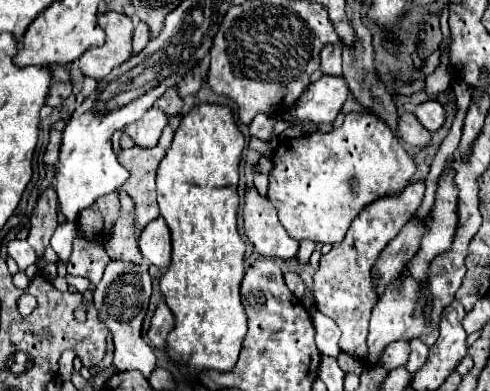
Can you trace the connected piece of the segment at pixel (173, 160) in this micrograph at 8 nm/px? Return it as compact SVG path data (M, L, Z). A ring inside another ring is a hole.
M200 104L182 114L172 146L156 174L160 214L172 232L172 266L160 280L164 300L176 316L176 326L168 334L168 354L174 362L186 364L192 372L206 368L232 370L246 336L246 312L240 302L240 282L246 272L246 244L238 234L238 164L244 146L246 140L238 130L230 106Z

